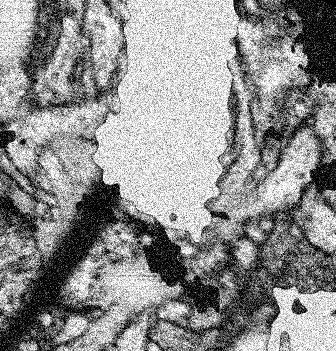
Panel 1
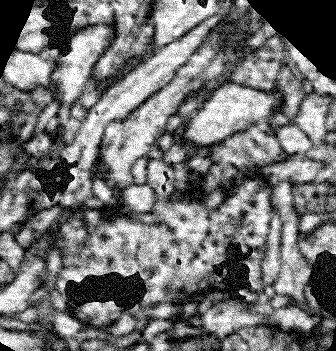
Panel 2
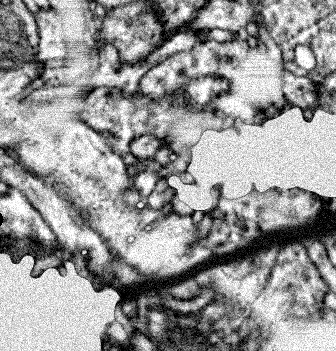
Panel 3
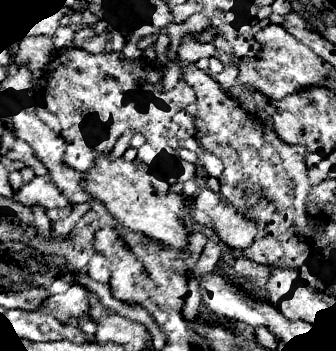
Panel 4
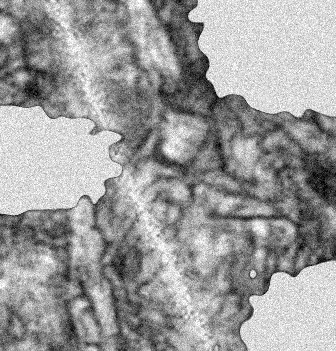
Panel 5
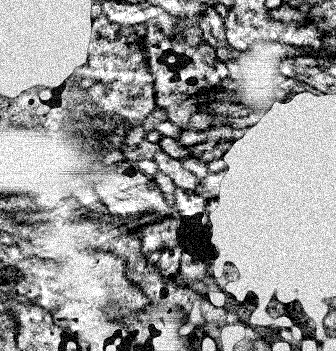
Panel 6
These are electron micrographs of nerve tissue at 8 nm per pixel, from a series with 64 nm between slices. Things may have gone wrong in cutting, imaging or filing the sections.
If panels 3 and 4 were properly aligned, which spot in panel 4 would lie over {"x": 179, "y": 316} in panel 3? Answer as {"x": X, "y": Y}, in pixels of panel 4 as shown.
{"x": 38, "y": 251}

